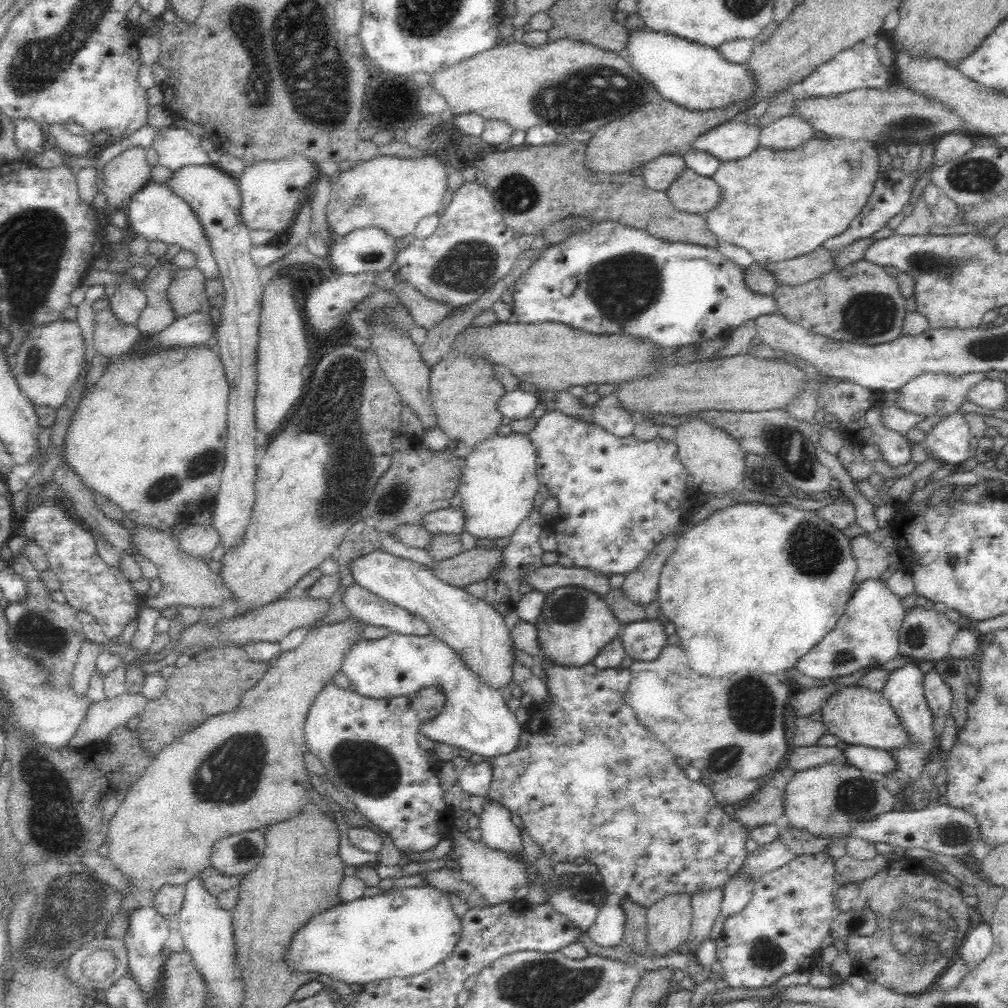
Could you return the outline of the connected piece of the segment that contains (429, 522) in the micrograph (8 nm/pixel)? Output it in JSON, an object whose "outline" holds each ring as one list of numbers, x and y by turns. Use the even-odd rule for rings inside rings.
{"outline":[[448,506,425,514,421,525,433,535,460,535,465,531,465,514,461,507]]}

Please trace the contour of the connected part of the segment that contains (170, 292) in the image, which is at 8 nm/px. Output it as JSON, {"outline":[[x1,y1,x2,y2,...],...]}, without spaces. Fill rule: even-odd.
{"outline":[[198,267,178,269,167,288,167,299,174,312,174,320,180,320,194,312,210,312,205,284,207,278]]}

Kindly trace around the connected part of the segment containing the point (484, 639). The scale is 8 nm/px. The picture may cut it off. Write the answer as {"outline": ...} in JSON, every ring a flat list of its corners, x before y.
{"outline":[[381,548,364,556,358,556,350,562,350,572,354,582,362,588,372,592,383,601,388,601,406,609,410,614,420,617,430,627,431,633,453,648,466,665,478,673,482,681,494,689,502,690,512,681,514,654,512,653,513,640,510,631,504,623,500,613,490,604,470,596,463,588,458,588,442,582,429,567,409,559,402,559]]}

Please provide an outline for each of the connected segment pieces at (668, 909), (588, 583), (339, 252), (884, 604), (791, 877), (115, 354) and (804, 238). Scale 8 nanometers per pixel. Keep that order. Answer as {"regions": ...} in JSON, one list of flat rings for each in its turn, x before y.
{"regions":[[[670,895,647,908,646,945,651,956,669,955,690,938,691,896]],[[559,563,542,565,533,573,528,573,525,582,534,586,533,590,543,593,551,593,565,586,581,586,603,598,610,592,609,577,603,572,594,572,589,568,576,565,572,567,560,566]],[[366,227,356,229,344,237,333,237,329,247,328,259,334,271,345,274,356,274,368,270,383,271,395,261,397,252,394,249,395,239,380,228]],[[868,579,857,584,852,591,850,600,847,602,844,614,836,623,834,630,816,644,810,650,808,656,796,664,796,670,810,678,824,680,826,678,855,674,861,669,874,669,879,665,889,663,900,655,899,634,906,610,900,600,901,598,890,590,886,579]],[[824,853,798,855,788,864,775,868,756,879,750,902,736,914,726,916,722,933,716,939,716,958,722,966,726,982,732,988,760,988,774,984,792,972,809,971,816,963,816,956,827,936,837,911,834,906,834,859]],[[109,309,95,313,95,320,93,342,96,354,109,358,110,362,128,353,141,336,137,326,121,324]],[[828,137,828,139,812,139,800,145,796,150,774,151,764,147,758,147,750,156,746,158,721,162,718,170,712,174,714,182,718,184,721,191,720,203,708,213,704,214,707,227,713,232,720,242,734,244,750,252,756,262,775,263,782,262,809,254,822,247,823,243,834,236,844,232,850,222,860,214,862,208,868,203,869,197,873,192,874,186,880,181,878,172,878,152,876,147,868,144,866,140,849,141,838,137]]]}

